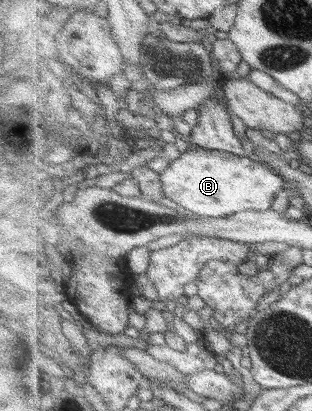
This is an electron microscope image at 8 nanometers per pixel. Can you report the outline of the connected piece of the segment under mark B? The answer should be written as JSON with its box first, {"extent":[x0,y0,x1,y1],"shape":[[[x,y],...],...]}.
{"extent":[160,146,289,218],"shape":[[[197,146],[182,153],[176,160],[170,161],[169,167],[160,173],[162,189],[167,202],[182,208],[188,213],[205,218],[225,218],[247,210],[266,211],[281,191],[289,189],[289,183],[279,172],[270,168],[263,161],[255,162],[247,156],[213,151]]]}

